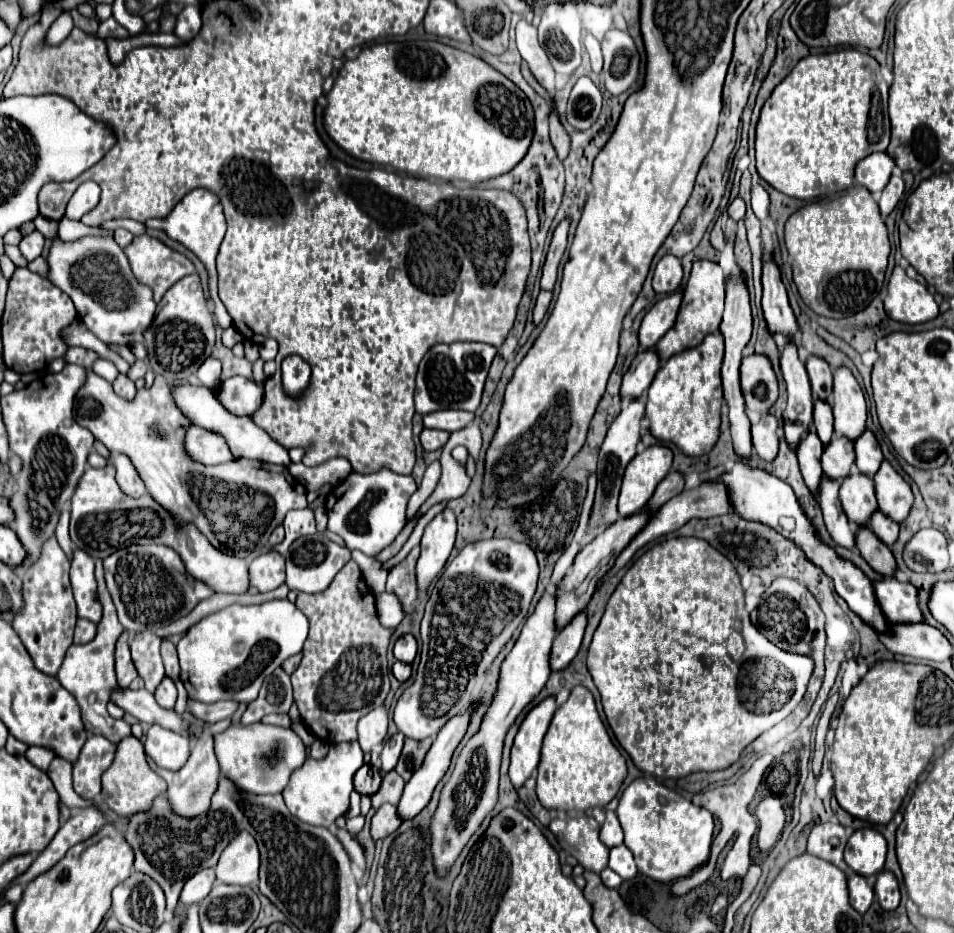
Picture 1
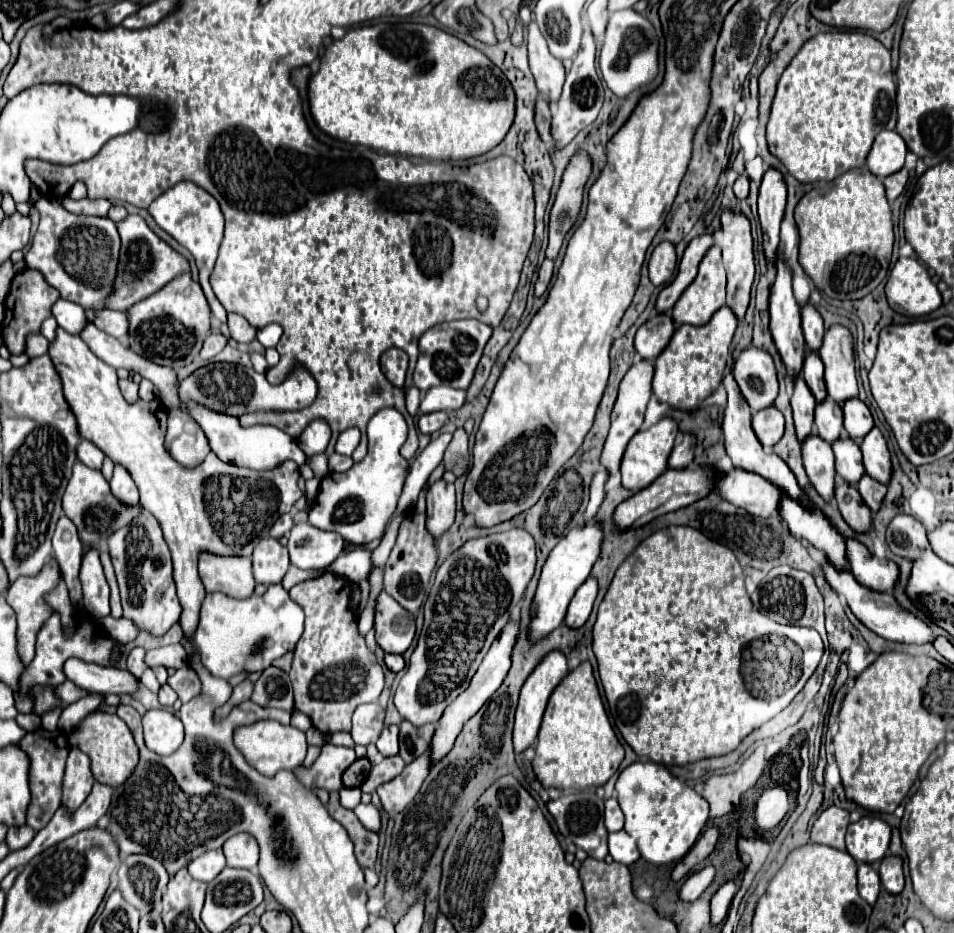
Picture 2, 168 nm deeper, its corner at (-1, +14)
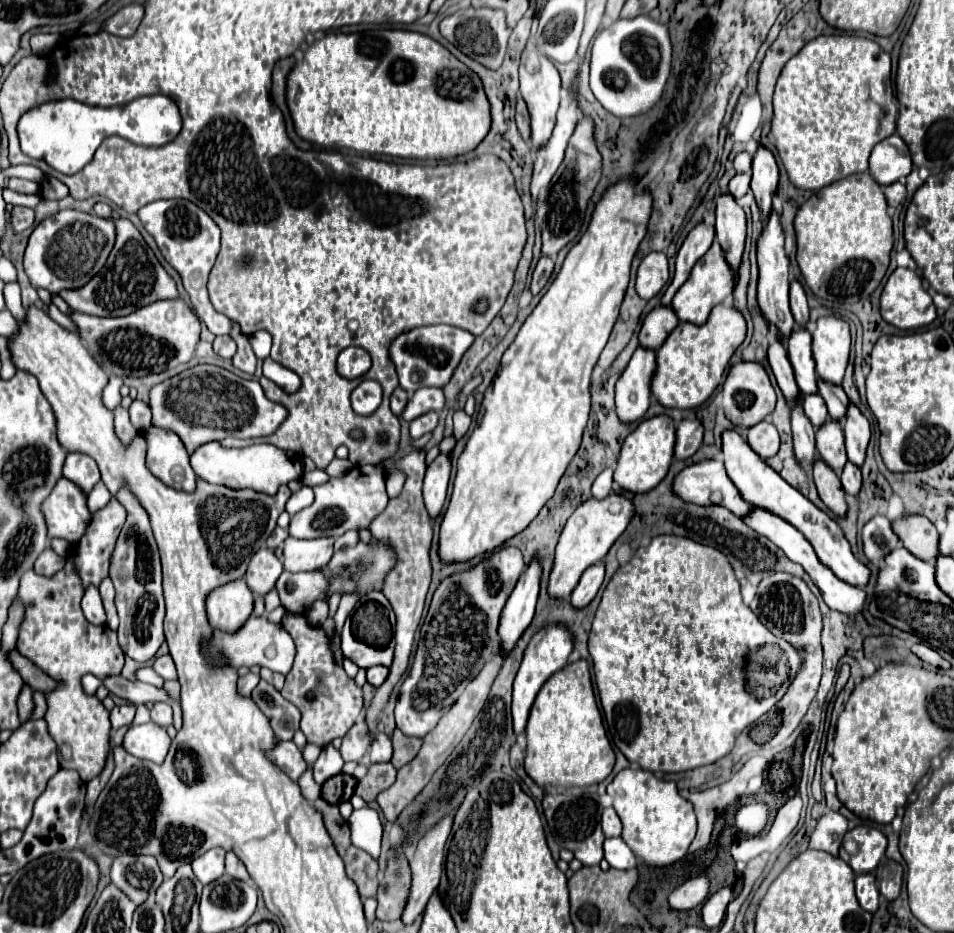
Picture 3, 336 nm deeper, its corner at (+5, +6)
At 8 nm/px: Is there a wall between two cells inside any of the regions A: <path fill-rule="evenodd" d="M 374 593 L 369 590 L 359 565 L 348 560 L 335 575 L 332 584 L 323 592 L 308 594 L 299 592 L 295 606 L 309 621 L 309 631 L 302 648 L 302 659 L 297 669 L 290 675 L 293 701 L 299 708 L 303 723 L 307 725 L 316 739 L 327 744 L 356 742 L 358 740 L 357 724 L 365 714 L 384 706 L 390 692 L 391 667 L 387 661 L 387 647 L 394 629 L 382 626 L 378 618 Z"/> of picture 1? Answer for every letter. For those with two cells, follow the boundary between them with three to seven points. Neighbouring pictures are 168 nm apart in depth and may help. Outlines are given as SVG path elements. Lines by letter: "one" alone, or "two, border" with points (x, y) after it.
A: one

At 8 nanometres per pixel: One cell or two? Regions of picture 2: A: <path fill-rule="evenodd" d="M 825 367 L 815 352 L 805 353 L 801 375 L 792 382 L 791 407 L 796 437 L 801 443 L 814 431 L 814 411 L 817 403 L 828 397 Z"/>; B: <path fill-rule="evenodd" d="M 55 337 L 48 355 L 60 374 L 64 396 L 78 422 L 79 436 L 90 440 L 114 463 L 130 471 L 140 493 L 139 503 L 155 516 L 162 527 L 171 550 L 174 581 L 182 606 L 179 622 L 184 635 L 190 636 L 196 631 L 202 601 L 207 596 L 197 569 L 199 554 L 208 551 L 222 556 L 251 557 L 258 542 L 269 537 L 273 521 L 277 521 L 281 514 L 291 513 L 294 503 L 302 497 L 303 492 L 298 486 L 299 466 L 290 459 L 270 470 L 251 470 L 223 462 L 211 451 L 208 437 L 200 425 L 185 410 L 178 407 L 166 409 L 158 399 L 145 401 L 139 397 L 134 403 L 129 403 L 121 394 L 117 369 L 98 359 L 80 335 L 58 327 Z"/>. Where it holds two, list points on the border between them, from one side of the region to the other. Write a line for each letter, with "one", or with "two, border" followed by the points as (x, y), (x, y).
A: two, border (801, 375), (809, 392), (817, 402)
B: two, border (169, 409), (164, 447), (170, 455), (181, 465), (193, 467), (198, 465), (210, 450)

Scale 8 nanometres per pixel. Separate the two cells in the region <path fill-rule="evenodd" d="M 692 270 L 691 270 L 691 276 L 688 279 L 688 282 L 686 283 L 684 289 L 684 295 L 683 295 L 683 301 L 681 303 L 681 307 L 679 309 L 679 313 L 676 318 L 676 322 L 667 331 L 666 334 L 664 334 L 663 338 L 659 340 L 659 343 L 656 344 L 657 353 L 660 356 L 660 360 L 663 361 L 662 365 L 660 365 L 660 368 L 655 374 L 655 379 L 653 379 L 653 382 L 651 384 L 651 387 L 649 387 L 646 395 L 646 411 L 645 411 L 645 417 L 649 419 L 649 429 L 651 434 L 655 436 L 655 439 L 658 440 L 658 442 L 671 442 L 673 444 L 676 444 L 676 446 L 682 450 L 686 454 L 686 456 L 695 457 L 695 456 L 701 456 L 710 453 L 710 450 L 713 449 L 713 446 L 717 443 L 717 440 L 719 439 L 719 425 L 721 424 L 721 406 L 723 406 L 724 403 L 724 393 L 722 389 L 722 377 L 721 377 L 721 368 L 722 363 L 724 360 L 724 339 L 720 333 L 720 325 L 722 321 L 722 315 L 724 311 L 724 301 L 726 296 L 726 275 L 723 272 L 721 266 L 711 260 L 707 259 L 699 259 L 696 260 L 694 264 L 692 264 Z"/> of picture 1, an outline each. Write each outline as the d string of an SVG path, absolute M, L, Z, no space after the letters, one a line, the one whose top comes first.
M707 259L696 260L692 267L691 276L683 288L683 301L676 322L656 344L657 353L663 362L678 352L697 347L705 336L720 331L726 296L726 275L717 262Z
M720 331L705 336L697 347L671 356L664 361L655 374L655 379L646 395L645 417L649 419L649 429L658 442L671 442L686 454L695 457L710 453L719 439L721 424L721 406L724 403L721 368L724 360L724 339Z

